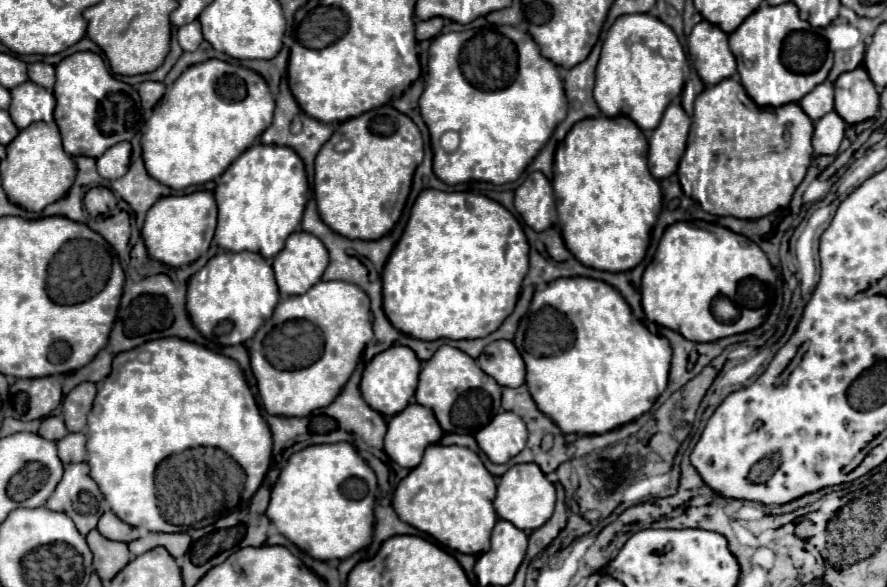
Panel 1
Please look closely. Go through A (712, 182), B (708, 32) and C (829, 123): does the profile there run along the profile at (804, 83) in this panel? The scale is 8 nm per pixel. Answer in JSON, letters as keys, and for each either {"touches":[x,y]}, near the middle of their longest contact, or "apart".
{"A":{"touches":[758,103]},"B":{"touches":[733,55]},"C":"apart"}

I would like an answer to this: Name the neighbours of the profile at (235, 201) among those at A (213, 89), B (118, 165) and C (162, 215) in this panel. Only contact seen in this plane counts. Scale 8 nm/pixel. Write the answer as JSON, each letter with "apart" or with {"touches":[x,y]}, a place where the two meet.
{"A":{"touches":[235,159]},"B":"apart","C":{"touches":[216,215]}}

